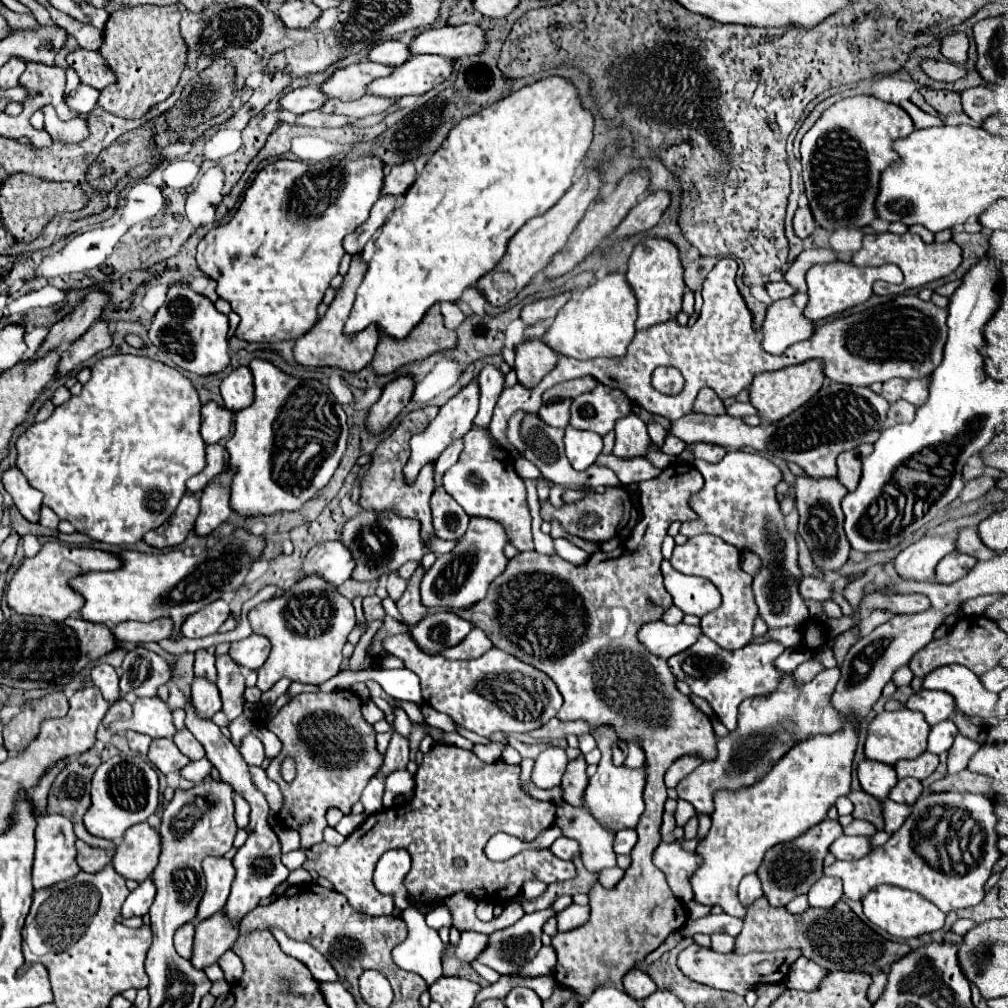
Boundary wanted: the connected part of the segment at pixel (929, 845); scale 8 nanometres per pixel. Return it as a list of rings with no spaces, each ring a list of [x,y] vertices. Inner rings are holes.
[[[924,790],[920,798],[912,804],[912,812],[906,818],[906,822],[890,836],[890,840],[866,854],[860,860],[836,860],[832,866],[824,868],[828,876],[838,876],[844,882],[844,896],[850,900],[862,900],[866,892],[876,888],[878,884],[894,884],[912,892],[918,892],[932,904],[936,904],[940,910],[950,912],[956,908],[968,908],[976,906],[984,898],[984,888],[988,878],[992,876],[994,864],[1000,860],[998,850],[998,832],[996,832],[998,816],[992,810],[992,802],[984,794],[972,794],[972,792],[930,792]],[[938,840],[950,840],[950,854],[946,852],[946,846],[942,848]]]

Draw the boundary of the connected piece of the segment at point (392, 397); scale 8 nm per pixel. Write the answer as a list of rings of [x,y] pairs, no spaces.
[[[402,374],[394,378],[390,384],[384,386],[380,400],[370,408],[370,416],[366,420],[368,430],[378,434],[402,412],[402,408],[410,402],[414,392],[414,378],[412,374]]]

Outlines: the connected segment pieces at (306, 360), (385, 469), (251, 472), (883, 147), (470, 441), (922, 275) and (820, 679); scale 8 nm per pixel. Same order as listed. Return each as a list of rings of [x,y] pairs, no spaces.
[[[362,254],[352,256],[350,270],[344,276],[344,282],[342,282],[340,290],[336,292],[336,298],[328,306],[326,314],[316,322],[312,332],[306,332],[296,340],[294,358],[296,358],[298,364],[304,364],[304,366],[338,366],[338,368],[344,368],[344,370],[350,370],[350,372],[358,372],[358,370],[362,370],[364,366],[368,366],[372,362],[374,348],[376,348],[378,338],[380,338],[378,328],[370,326],[370,328],[364,328],[362,332],[356,332],[352,336],[348,336],[348,334],[344,336],[344,324],[348,320],[350,308],[354,304],[356,288],[360,286],[364,274],[366,274],[366,262],[362,260]]]
[[[424,406],[418,408],[414,412],[408,412],[402,422],[396,426],[396,430],[386,436],[382,442],[378,442],[378,448],[372,454],[372,466],[362,482],[362,496],[360,496],[360,506],[364,510],[372,510],[372,512],[400,512],[400,516],[406,518],[416,518],[422,522],[422,534],[428,538],[432,536],[432,516],[430,516],[430,496],[434,492],[434,464],[426,464],[420,474],[416,476],[416,480],[412,484],[406,482],[404,478],[404,466],[410,458],[410,448],[408,448],[408,440],[414,432],[420,432],[428,426],[430,420],[434,420],[438,414],[438,406]]]
[[[254,358],[250,362],[250,370],[254,376],[256,396],[248,408],[236,412],[234,436],[226,442],[230,466],[236,468],[230,506],[242,516],[298,510],[306,500],[314,498],[316,492],[328,484],[344,456],[348,438],[346,412],[336,402],[330,388],[324,386],[320,380],[302,380],[290,376],[264,358]]]
[[[852,96],[838,100],[836,104],[826,108],[822,116],[816,120],[816,124],[806,132],[800,146],[804,166],[802,178],[808,194],[808,204],[816,218],[816,226],[822,226],[826,230],[838,230],[838,228],[862,228],[870,224],[876,218],[874,200],[878,192],[880,172],[898,158],[896,152],[892,150],[892,140],[904,138],[912,130],[914,122],[900,106],[878,100],[874,96]]]
[[[474,426],[464,436],[464,450],[458,462],[446,470],[442,486],[466,510],[468,516],[488,516],[500,520],[506,526],[510,542],[518,548],[518,552],[534,550],[530,532],[532,518],[526,504],[526,490],[522,478],[514,470],[514,458],[504,448],[494,446],[482,428]]]
[[[886,232],[886,234],[864,236],[862,248],[858,252],[854,252],[854,256],[852,256],[852,264],[856,264],[856,266],[882,266],[888,262],[900,266],[900,270],[904,272],[904,282],[900,286],[894,286],[894,284],[888,286],[884,282],[874,284],[874,294],[888,294],[888,296],[900,294],[900,292],[910,290],[910,288],[920,288],[932,280],[944,278],[958,268],[960,260],[962,260],[962,250],[954,240],[926,244],[918,234],[910,234],[910,232],[906,232],[906,234]]]
[[[838,667],[822,670],[812,682],[796,684],[792,674],[784,676],[784,684],[780,684],[780,692],[772,696],[748,698],[740,704],[738,728],[718,740],[718,758],[712,762],[702,762],[692,774],[688,774],[678,786],[678,798],[688,800],[694,808],[706,814],[712,814],[712,794],[718,788],[736,790],[740,786],[754,784],[764,776],[780,754],[784,754],[796,740],[808,738],[810,734],[832,734],[838,730],[836,726],[836,710],[830,708],[830,694],[834,692],[840,679]]]

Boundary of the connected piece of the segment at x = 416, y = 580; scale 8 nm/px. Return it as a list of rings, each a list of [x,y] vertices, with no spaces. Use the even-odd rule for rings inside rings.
[[[422,566],[416,568],[416,572],[412,574],[412,578],[410,578],[410,582],[408,582],[406,592],[404,592],[402,598],[396,602],[400,616],[402,616],[404,622],[410,624],[410,626],[416,624],[416,622],[420,620],[420,616],[424,616],[424,614],[428,614],[428,612],[436,612],[436,610],[432,610],[432,608],[428,608],[428,606],[424,606],[424,604],[420,602],[420,580],[422,580],[422,570],[424,570]]]

